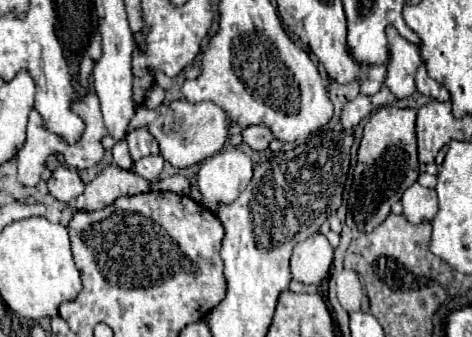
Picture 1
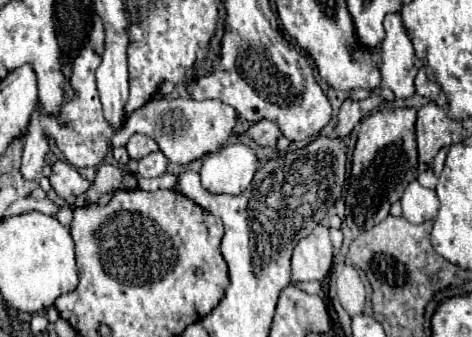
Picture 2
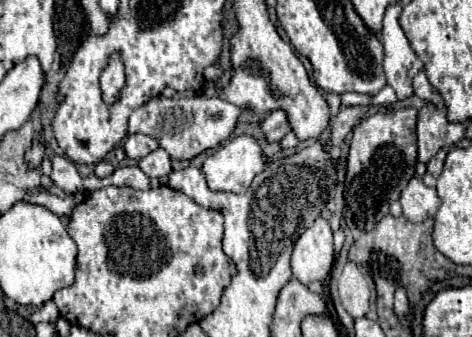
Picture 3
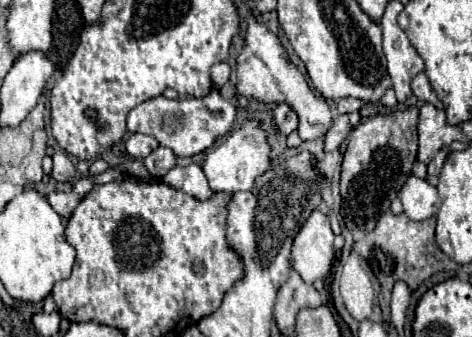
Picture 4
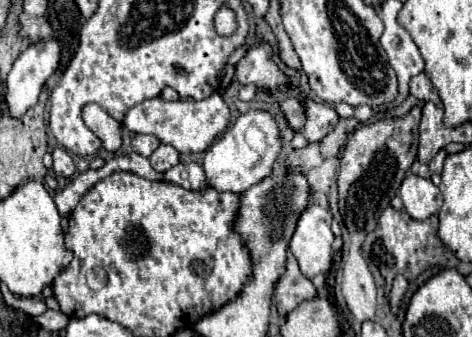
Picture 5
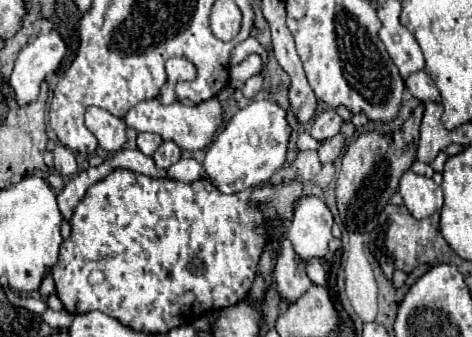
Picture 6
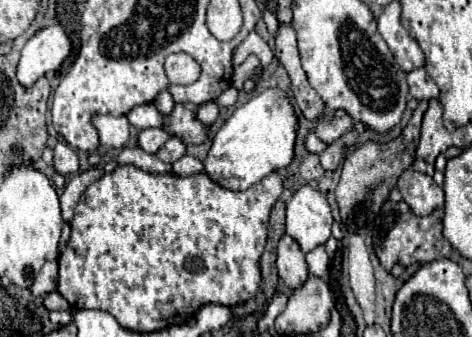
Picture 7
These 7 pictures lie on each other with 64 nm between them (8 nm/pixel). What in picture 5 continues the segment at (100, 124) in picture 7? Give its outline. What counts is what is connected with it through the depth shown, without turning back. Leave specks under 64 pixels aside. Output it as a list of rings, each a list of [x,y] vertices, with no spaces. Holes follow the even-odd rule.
[[[96,104],[84,106],[82,118],[84,118],[86,126],[92,128],[92,132],[96,132],[96,136],[100,136],[100,140],[108,152],[116,152],[120,148],[122,126],[116,124],[116,120],[112,120],[100,106],[96,106]]]

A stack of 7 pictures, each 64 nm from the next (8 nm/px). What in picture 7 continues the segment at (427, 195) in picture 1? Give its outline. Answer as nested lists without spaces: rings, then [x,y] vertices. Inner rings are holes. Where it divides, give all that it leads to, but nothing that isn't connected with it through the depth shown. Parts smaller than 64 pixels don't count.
[[[408,168],[398,178],[398,190],[410,210],[418,216],[428,216],[430,212],[440,208],[444,200],[442,188],[430,176],[420,174],[412,168]]]

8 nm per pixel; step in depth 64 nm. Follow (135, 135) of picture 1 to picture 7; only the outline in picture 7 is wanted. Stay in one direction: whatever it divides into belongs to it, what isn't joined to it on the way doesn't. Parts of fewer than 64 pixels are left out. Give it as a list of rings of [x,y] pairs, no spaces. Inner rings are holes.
[[[148,128],[148,130],[140,130],[138,134],[138,146],[148,152],[148,154],[156,154],[158,148],[168,140],[170,136],[160,130],[160,128]]]

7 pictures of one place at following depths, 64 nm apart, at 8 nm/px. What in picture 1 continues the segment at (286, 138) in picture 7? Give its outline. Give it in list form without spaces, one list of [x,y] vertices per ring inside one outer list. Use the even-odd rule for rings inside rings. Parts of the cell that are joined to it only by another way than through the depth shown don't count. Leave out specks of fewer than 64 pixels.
[[[228,148],[226,152],[222,152],[222,154],[218,152],[218,154],[214,154],[212,158],[206,158],[206,160],[202,162],[202,166],[200,166],[200,170],[198,170],[196,186],[198,186],[200,194],[202,194],[202,204],[204,204],[208,210],[216,212],[218,206],[222,206],[222,204],[232,204],[232,202],[238,198],[238,194],[248,186],[250,178],[252,178],[252,160],[250,160],[242,150],[238,150],[238,148]]]

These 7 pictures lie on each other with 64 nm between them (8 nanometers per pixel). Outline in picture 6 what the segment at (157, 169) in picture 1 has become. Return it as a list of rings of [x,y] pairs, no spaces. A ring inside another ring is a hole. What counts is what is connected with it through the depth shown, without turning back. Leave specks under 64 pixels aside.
[[[162,142],[160,148],[152,154],[152,160],[158,168],[170,168],[180,160],[180,148],[172,142]]]

